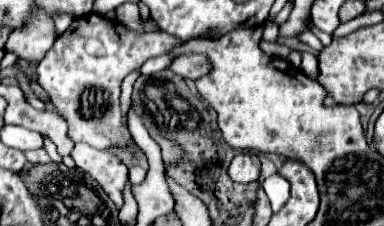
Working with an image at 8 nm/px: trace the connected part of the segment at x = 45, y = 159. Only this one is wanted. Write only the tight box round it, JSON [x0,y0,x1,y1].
[25,148,51,164]

